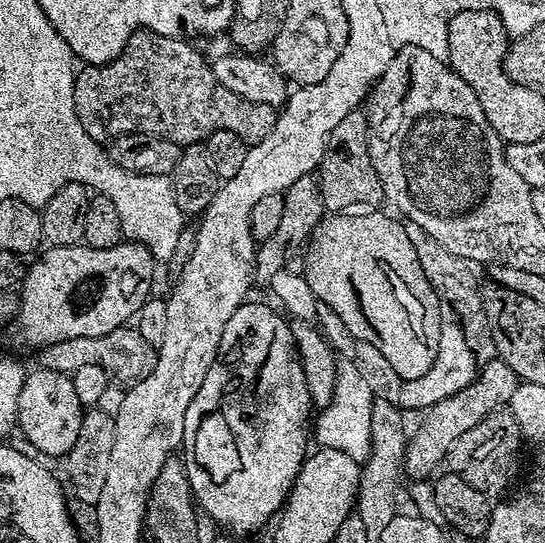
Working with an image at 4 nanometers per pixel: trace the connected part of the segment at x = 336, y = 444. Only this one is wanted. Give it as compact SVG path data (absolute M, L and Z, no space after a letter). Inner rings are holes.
M340 357L335 363L335 383L329 404L313 418L313 438L324 450L345 452L354 462L364 463L371 454L371 417L375 396L350 357Z

